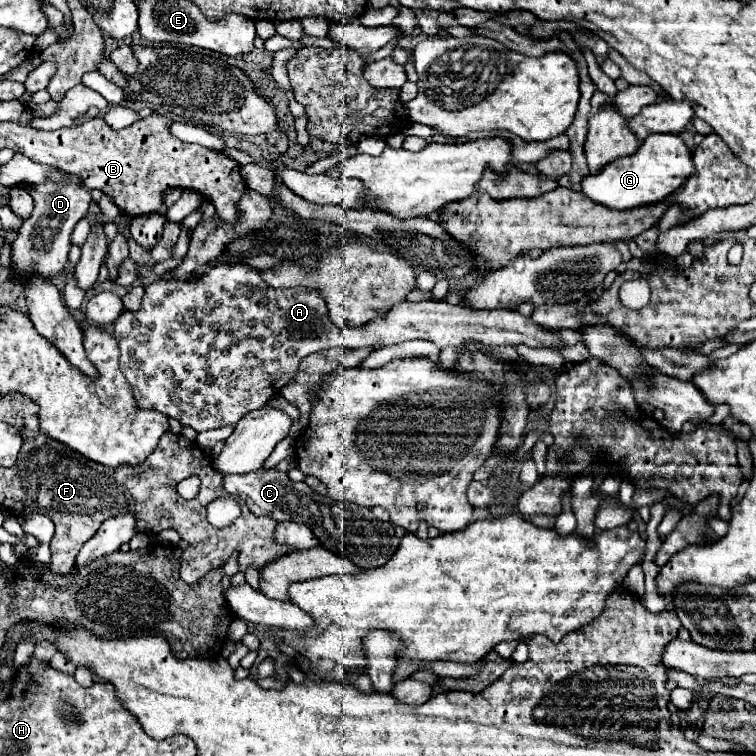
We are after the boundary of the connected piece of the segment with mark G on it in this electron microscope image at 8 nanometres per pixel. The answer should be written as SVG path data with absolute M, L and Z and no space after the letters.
M652 134L640 144L636 154L614 160L596 176L586 176L582 180L582 192L594 202L614 210L650 206L664 202L670 194L682 188L686 180L694 176L694 170L692 152L682 142L682 138L676 134Z

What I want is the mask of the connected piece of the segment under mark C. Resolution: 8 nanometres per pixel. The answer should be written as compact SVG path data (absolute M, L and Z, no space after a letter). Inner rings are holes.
M256 470L240 476L224 476L224 488L232 496L242 498L256 516L270 516L276 522L292 520L308 524L308 528L312 528L314 536L320 540L322 548L346 560L352 560L352 564L362 570L386 564L400 544L400 538L396 538L392 524L374 518L370 508L358 504L352 506L348 502L336 502L330 496L322 496L316 490L308 488L304 482L294 484L292 488L292 480L288 478L288 474L278 470ZM308 494L310 498L306 498Z

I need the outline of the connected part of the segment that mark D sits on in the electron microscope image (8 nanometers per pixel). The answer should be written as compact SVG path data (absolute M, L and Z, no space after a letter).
M54 170L52 180L48 180L48 184L28 184L26 190L34 200L34 210L32 218L28 218L20 226L18 238L10 248L12 270L20 276L40 274L44 278L52 278L54 274L62 272L68 262L72 228L86 216L92 196L82 182L70 182L64 170Z

